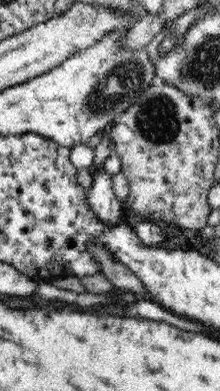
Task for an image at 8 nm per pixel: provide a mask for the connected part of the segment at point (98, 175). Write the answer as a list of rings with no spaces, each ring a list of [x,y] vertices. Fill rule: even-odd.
[[[101,164],[101,168],[92,170],[93,181],[87,189],[87,202],[89,208],[107,225],[118,225],[123,216],[121,203],[113,191],[113,181]]]

